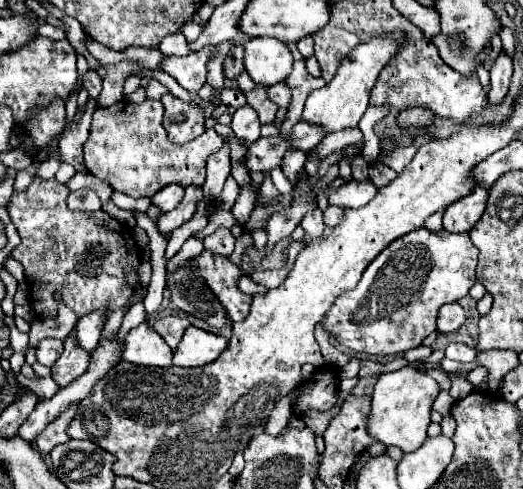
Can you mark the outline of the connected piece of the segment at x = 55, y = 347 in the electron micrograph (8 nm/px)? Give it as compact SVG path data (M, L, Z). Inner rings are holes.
M45 338L37 344L37 362L43 366L53 366L55 360L61 356L61 352L63 352L63 340Z

